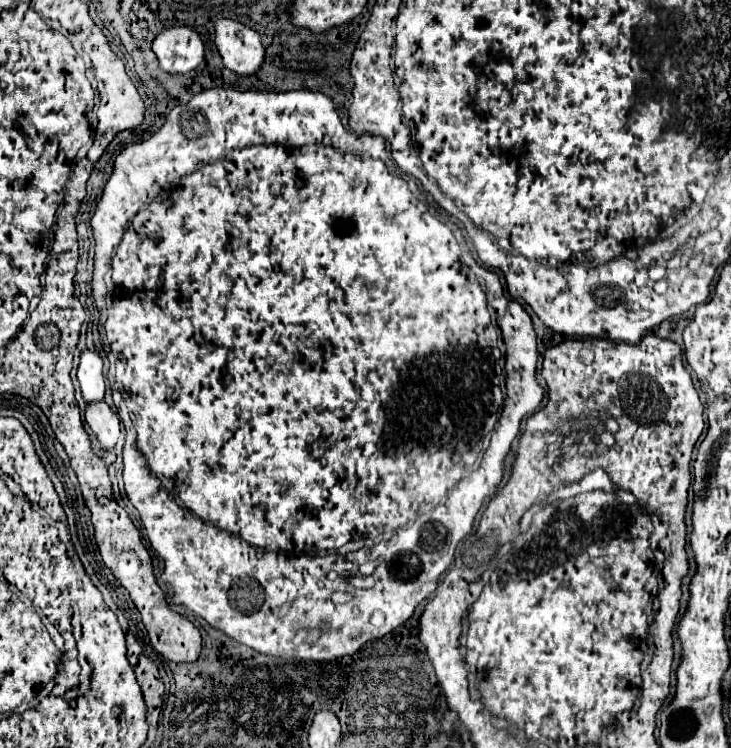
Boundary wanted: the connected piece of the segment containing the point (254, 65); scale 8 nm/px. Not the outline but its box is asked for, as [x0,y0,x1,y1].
[215,20,265,76]

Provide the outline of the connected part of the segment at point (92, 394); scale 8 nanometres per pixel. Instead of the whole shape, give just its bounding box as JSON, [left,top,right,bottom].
[77,350,105,404]

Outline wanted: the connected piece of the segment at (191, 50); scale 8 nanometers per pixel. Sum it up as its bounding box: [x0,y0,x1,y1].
[153,28,203,74]

